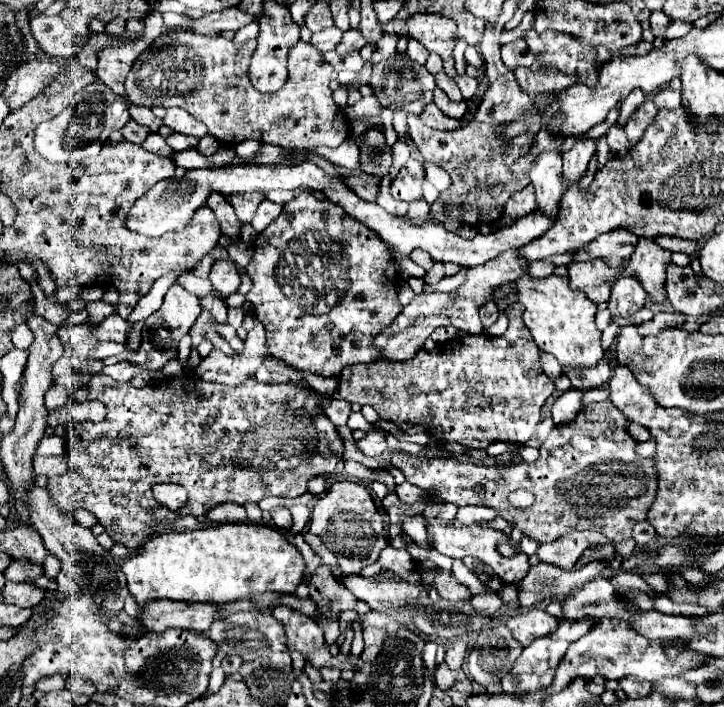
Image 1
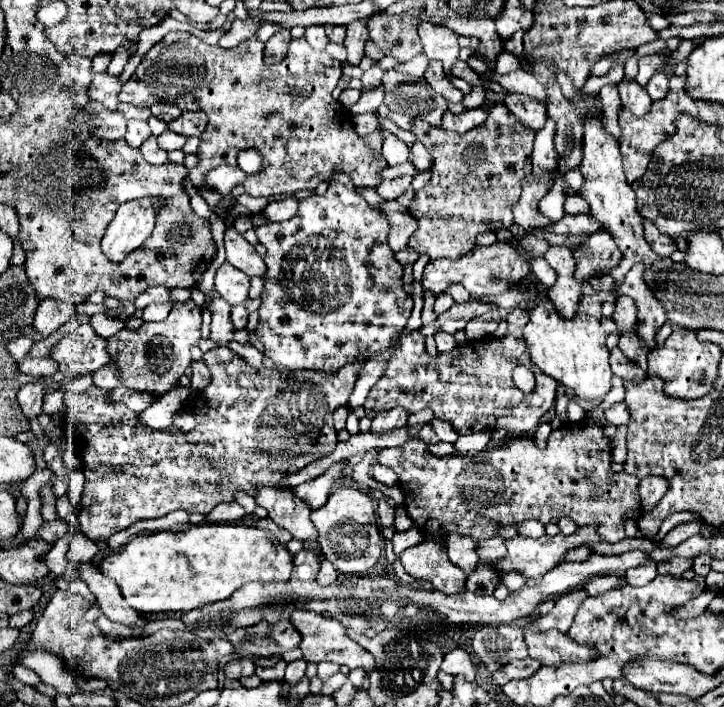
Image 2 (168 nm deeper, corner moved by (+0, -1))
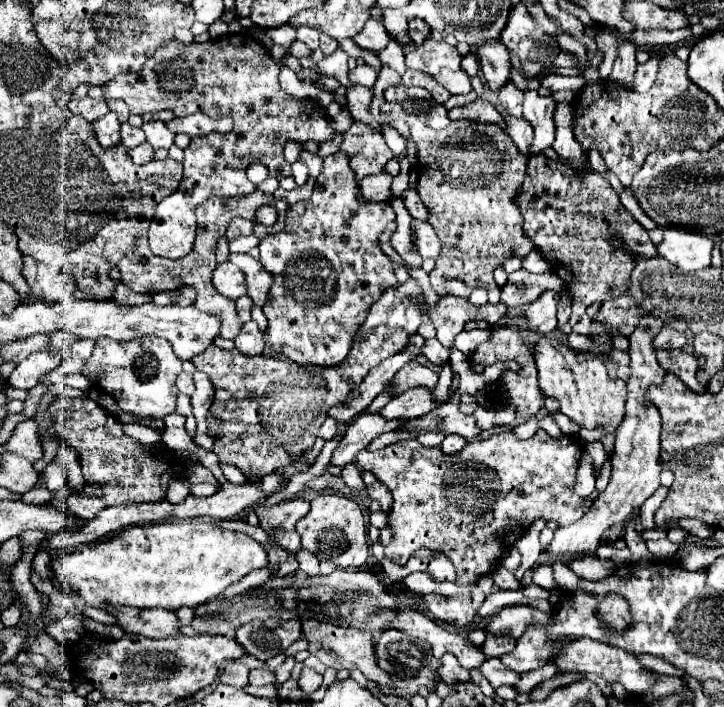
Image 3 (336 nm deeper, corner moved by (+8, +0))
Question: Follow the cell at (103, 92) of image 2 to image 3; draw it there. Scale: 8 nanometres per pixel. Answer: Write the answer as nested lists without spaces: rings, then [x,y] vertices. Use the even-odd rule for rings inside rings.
[[[84,96],[82,100],[74,100],[74,102],[70,102],[70,106],[72,106],[70,108],[72,112],[84,116],[88,122],[92,122],[96,118],[102,118],[108,112],[108,106],[106,106],[104,100],[94,100],[90,96]]]

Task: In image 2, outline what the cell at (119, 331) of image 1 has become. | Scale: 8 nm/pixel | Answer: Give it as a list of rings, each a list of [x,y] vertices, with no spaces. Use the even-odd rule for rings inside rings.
[[[86,323],[80,325],[76,331],[64,335],[50,351],[50,357],[58,361],[68,379],[90,375],[104,363],[108,363],[106,339],[98,337],[92,325]]]

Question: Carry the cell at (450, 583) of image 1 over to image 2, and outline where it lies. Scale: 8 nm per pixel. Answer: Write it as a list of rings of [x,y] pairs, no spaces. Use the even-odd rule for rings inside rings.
[[[564,425],[552,431],[546,439],[546,447],[538,449],[532,437],[520,437],[506,441],[500,447],[486,449],[478,455],[448,455],[436,457],[428,451],[426,443],[420,439],[412,439],[404,447],[398,449],[384,449],[378,455],[378,463],[390,467],[398,479],[400,487],[406,495],[406,513],[414,521],[414,525],[422,531],[424,539],[416,545],[416,551],[404,551],[400,555],[400,563],[404,565],[406,573],[416,579],[430,581],[442,593],[462,593],[466,589],[466,575],[448,561],[446,541],[452,533],[460,537],[470,537],[470,531],[476,525],[478,517],[486,517],[500,527],[516,525],[526,519],[536,519],[544,525],[556,523],[560,517],[570,517],[576,525],[590,525],[600,523],[600,535],[608,543],[618,543],[624,539],[624,513],[628,509],[640,509],[640,495],[638,495],[638,481],[628,473],[618,473],[616,481],[610,481],[610,441],[604,437],[602,429],[596,425]]]

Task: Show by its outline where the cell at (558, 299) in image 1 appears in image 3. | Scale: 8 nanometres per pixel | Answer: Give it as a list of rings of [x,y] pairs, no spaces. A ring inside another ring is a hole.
[[[552,336],[532,344],[532,352],[538,368],[538,386],[546,396],[554,396],[560,402],[562,414],[588,430],[604,426],[604,432],[614,432],[620,426],[624,418],[626,384],[610,380],[606,370],[610,360],[606,354],[590,356],[586,362],[578,362],[578,352]]]

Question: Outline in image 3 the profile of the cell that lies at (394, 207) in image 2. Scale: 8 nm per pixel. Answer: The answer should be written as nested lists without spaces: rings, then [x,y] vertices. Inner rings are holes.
[[[412,218],[412,222],[410,222],[410,234],[414,236],[418,254],[422,258],[434,258],[440,252],[440,240],[438,240],[434,228],[428,222]]]

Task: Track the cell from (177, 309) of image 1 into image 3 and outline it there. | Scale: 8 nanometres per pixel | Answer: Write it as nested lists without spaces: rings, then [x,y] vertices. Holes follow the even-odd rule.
[[[108,338],[96,340],[96,348],[88,362],[84,364],[84,376],[92,382],[92,386],[112,394],[124,412],[132,412],[136,416],[154,418],[152,426],[162,428],[164,422],[160,418],[172,414],[176,410],[176,376],[182,372],[182,360],[170,350],[166,350],[164,340],[130,340],[116,342]]]

